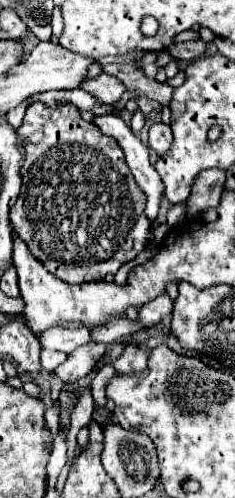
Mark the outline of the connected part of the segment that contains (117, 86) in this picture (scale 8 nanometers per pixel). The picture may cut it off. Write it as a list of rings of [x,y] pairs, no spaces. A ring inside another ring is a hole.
[[[101,73],[95,79],[87,79],[79,85],[79,89],[95,95],[101,103],[115,103],[119,101],[119,97],[125,93],[123,91],[123,83],[119,83],[119,79],[113,79],[107,73]]]

